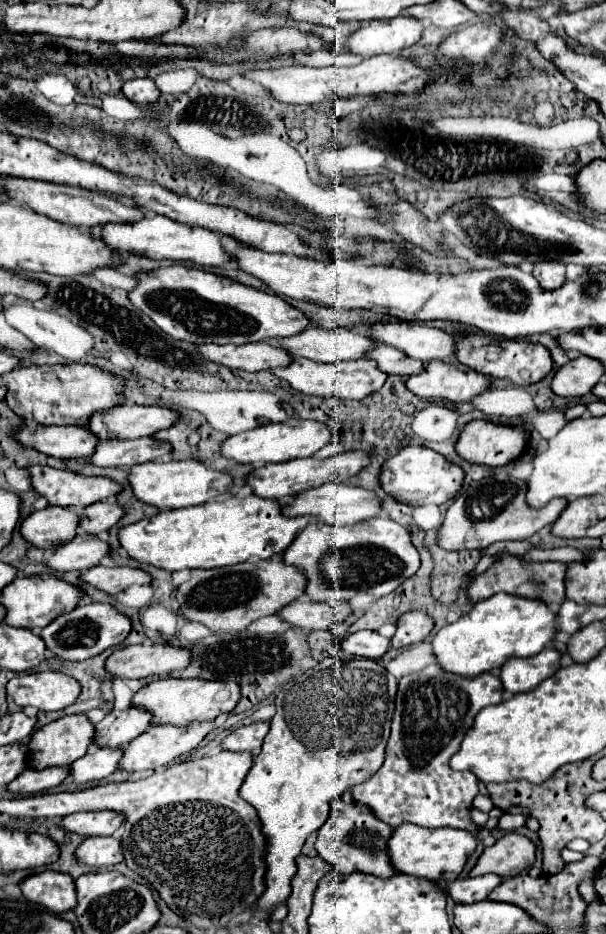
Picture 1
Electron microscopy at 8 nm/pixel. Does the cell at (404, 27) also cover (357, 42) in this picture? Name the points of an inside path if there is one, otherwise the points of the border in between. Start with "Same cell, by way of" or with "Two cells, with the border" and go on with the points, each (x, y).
Same cell, by way of (381, 39)

